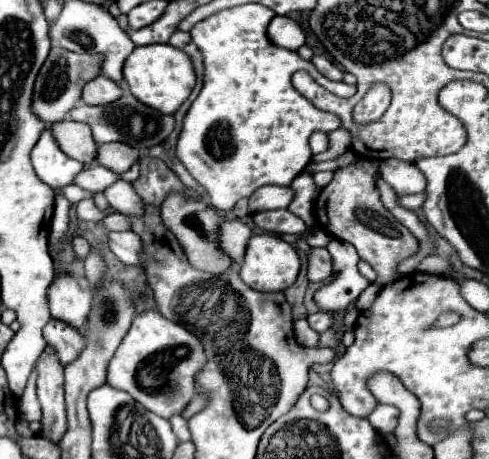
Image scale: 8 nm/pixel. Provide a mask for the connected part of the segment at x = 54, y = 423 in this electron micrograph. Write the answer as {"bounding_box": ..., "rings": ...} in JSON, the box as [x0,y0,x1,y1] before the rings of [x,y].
{"bounding_box":[37,345,67,443],"rings":[[[47,345],[43,355],[37,361],[37,395],[43,407],[41,435],[59,443],[65,435],[67,417],[65,417],[65,399],[63,399],[63,365],[59,363],[57,351]]]}

